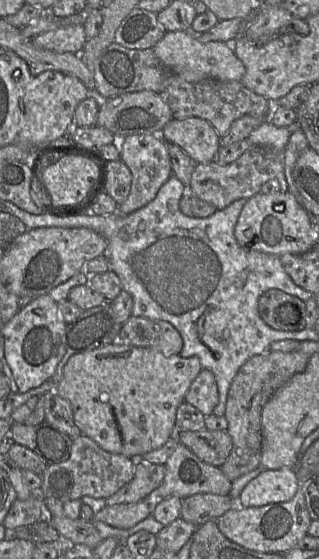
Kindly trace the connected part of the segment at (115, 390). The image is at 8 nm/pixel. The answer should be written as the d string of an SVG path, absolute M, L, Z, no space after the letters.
M111 343L99 349L73 355L63 368L56 393L71 405L82 433L95 440L104 450L138 460L142 455L163 446L176 435L176 411L184 402L191 383L202 370L200 359L166 356L157 349Z

